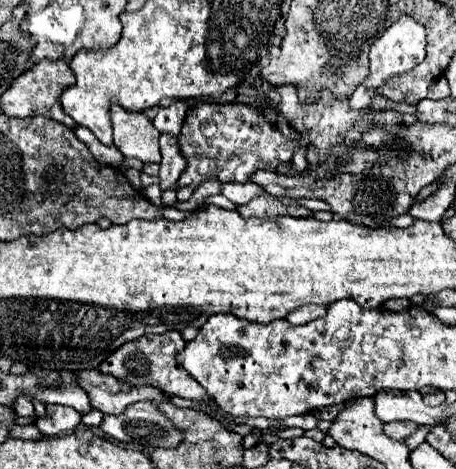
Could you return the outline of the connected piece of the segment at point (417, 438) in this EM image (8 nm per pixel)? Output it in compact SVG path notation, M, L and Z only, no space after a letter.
M420 426L420 428L418 428L410 438L406 438L404 442L410 446L410 450L414 450L418 444L422 444L422 442L424 442L424 438L426 438L426 434L428 434L428 432L430 432L430 428L428 428L428 426Z

